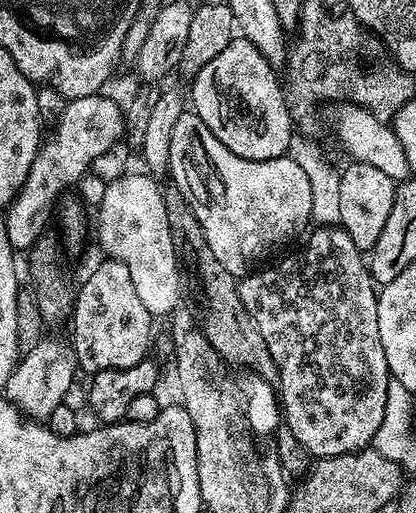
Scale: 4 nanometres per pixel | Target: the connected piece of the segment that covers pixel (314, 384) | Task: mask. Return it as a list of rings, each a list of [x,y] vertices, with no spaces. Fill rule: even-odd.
[[[340,224],[318,225],[316,229],[317,231],[294,254],[287,255],[282,262],[275,263],[270,270],[254,269],[244,275],[238,281],[237,292],[239,300],[243,302],[243,308],[247,308],[251,320],[255,320],[263,340],[267,340],[267,352],[271,352],[271,360],[275,360],[276,385],[279,387],[279,405],[283,411],[284,425],[286,427],[289,425],[289,434],[296,445],[303,447],[314,459],[319,459],[353,454],[356,450],[366,449],[372,443],[375,432],[379,432],[379,424],[383,424],[383,408],[387,406],[387,388],[391,379],[387,368],[387,356],[383,356],[383,343],[379,341],[378,291],[369,274],[363,252]]]

